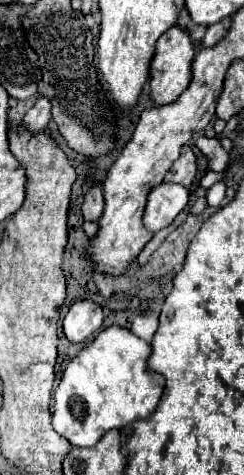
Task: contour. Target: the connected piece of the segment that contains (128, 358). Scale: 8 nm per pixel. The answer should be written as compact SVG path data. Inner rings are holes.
M109 326L97 334L93 342L89 342L63 370L63 378L55 390L55 412L53 412L53 428L65 436L71 446L93 446L99 438L113 428L123 428L135 420L149 418L161 396L161 378L153 378L147 372L147 358L151 354L151 346L135 336L131 330L121 326Z

